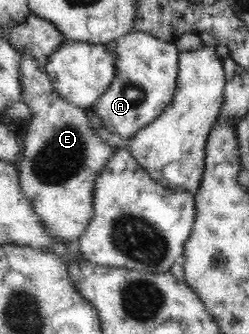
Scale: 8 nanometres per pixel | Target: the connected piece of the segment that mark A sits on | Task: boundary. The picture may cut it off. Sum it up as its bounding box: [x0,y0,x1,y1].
[91,30,180,139]

